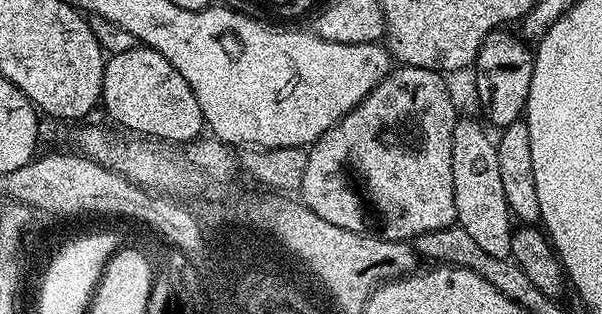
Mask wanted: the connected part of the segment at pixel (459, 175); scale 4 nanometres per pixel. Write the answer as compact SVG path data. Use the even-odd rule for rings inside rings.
M465 116L458 118L452 132L452 187L458 226L489 255L508 258L515 227L500 182L496 142L475 120Z

